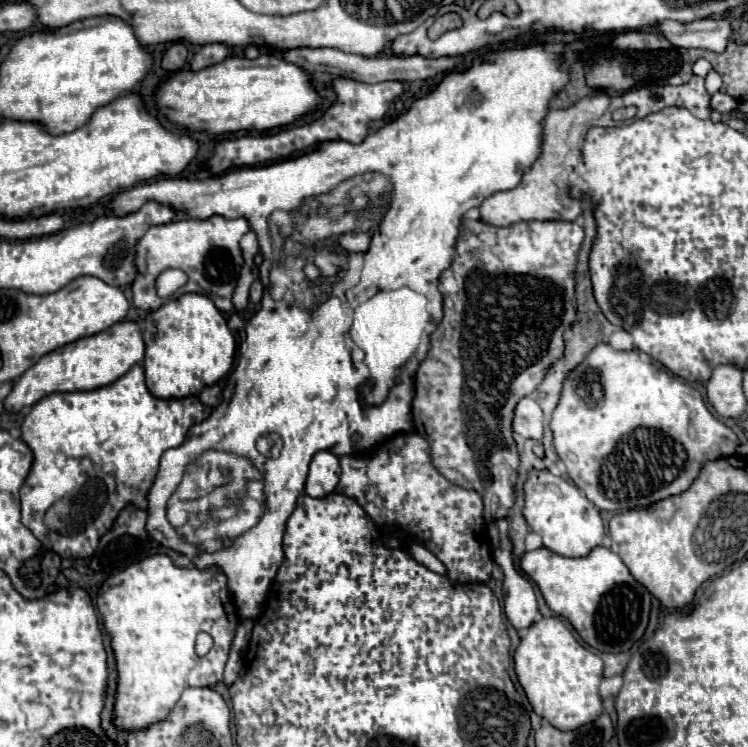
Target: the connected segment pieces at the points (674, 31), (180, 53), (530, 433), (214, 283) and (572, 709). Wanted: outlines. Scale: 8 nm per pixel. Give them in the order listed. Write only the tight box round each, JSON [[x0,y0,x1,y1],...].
[[660,20,732,52],[162,44,188,72],[512,396,544,440],[132,216,250,312],[514,616,604,730]]

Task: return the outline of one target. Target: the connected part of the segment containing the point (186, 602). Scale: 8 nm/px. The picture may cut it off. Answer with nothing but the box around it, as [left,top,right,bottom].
[96,554,238,730]

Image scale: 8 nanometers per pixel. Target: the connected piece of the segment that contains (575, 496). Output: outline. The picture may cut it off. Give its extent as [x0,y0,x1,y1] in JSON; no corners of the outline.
[524,470,604,558]

